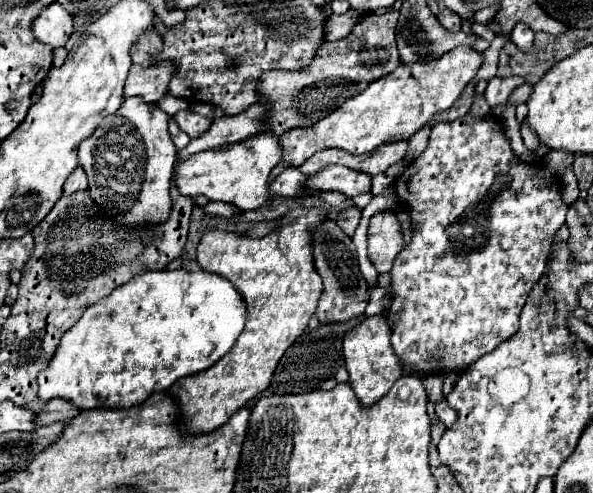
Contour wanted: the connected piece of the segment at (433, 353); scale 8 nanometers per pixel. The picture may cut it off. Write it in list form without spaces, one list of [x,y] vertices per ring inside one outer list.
[[[467,113],[463,119],[451,121],[451,123],[437,123],[431,129],[431,137],[427,143],[427,149],[403,171],[401,177],[395,179],[395,191],[401,201],[405,201],[411,209],[411,221],[413,221],[413,239],[411,243],[397,255],[393,261],[393,267],[389,271],[391,275],[391,307],[387,311],[387,321],[393,331],[393,351],[399,357],[403,365],[403,373],[407,375],[431,375],[431,373],[449,373],[449,371],[463,371],[471,363],[475,363],[479,357],[493,351],[499,343],[513,337],[519,329],[519,313],[523,309],[523,303],[531,291],[531,287],[539,281],[539,275],[543,275],[545,261],[553,243],[553,235],[559,231],[559,227],[565,223],[567,205],[561,197],[561,183],[555,179],[549,171],[545,171],[543,165],[537,163],[523,163],[515,157],[505,131],[503,123],[499,119],[491,117],[473,117]]]

